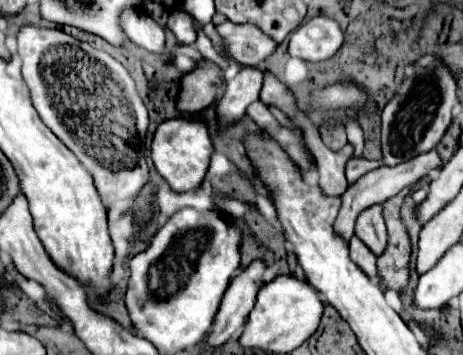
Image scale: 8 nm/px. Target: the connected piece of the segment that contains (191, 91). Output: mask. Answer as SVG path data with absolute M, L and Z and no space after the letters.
M208 60L198 64L194 72L182 78L178 110L186 114L196 114L204 110L206 106L210 106L216 98L216 86L222 84L222 76L224 72L216 64Z

